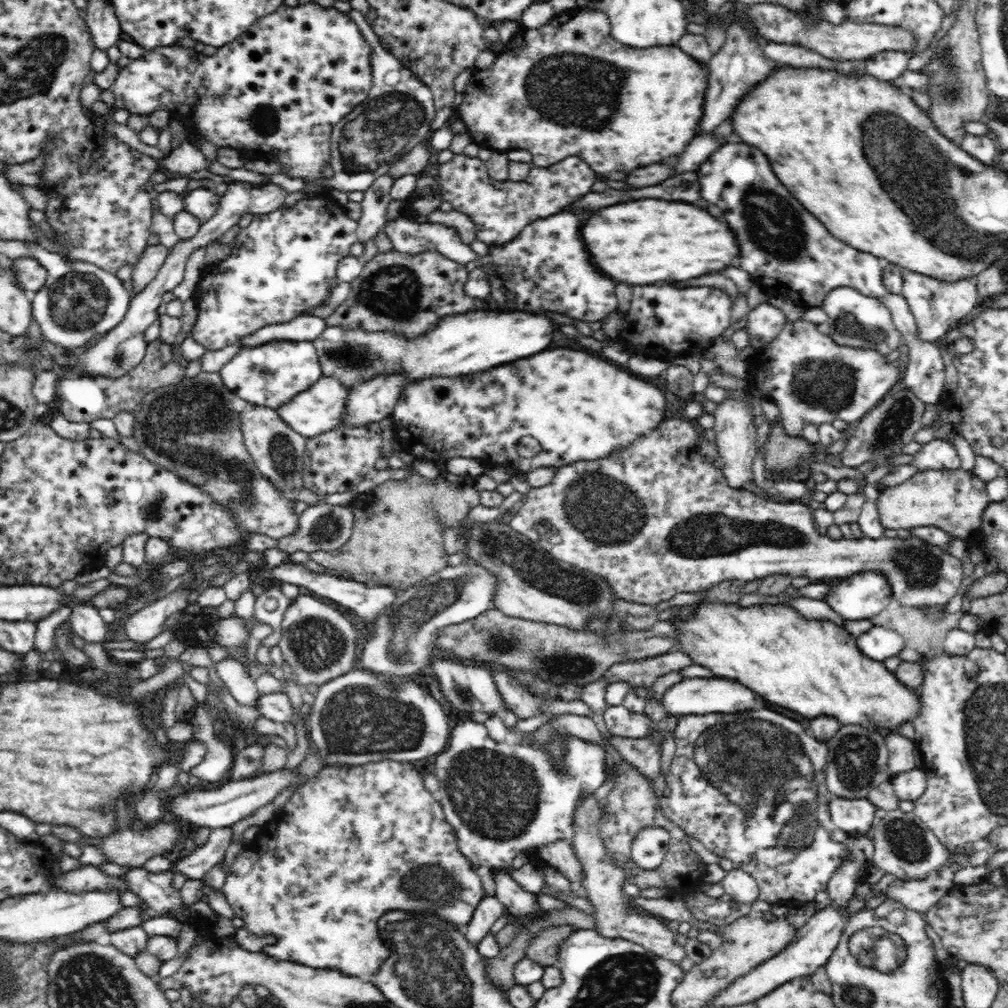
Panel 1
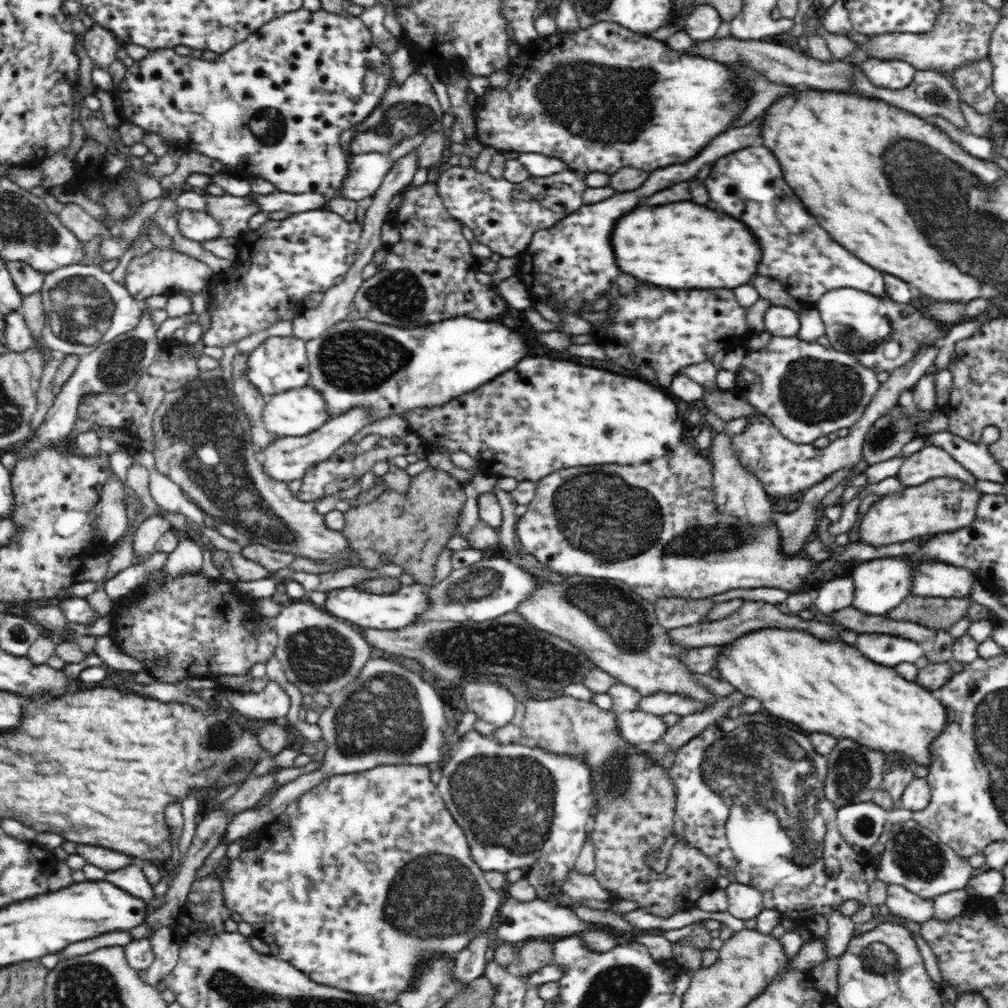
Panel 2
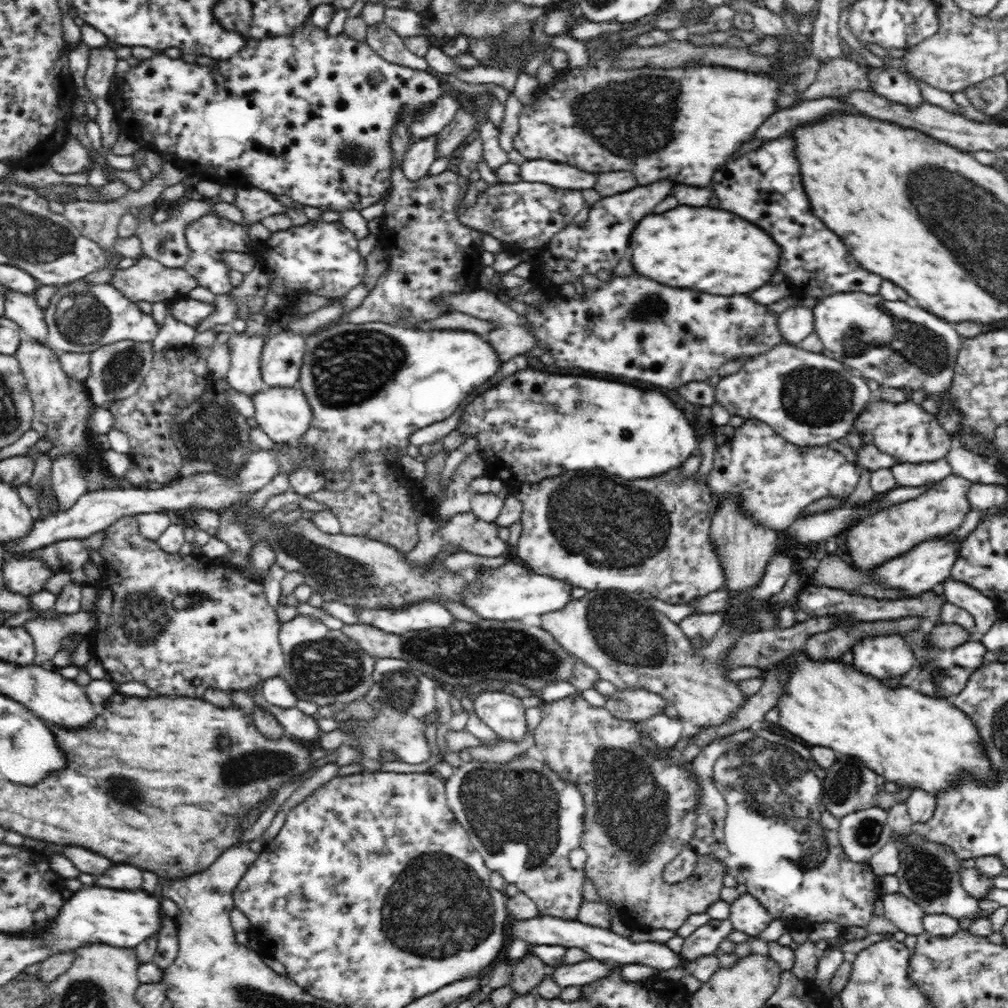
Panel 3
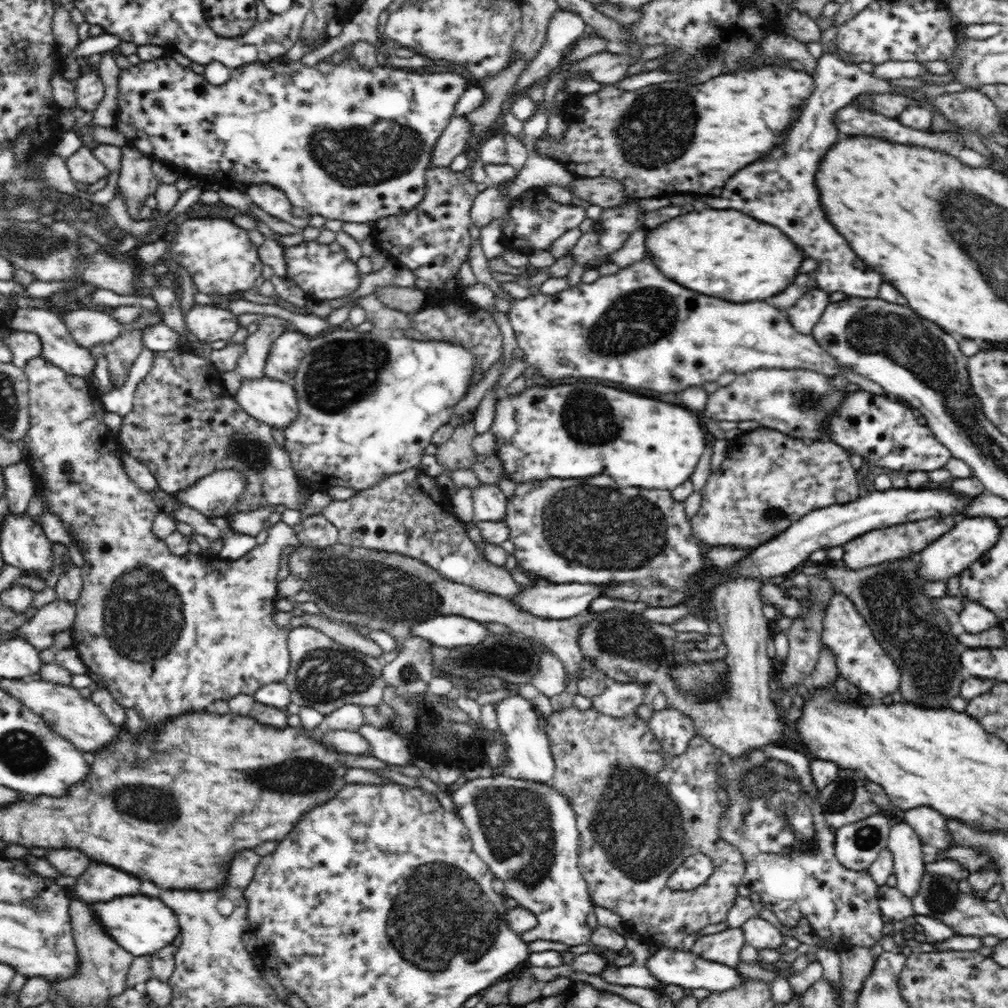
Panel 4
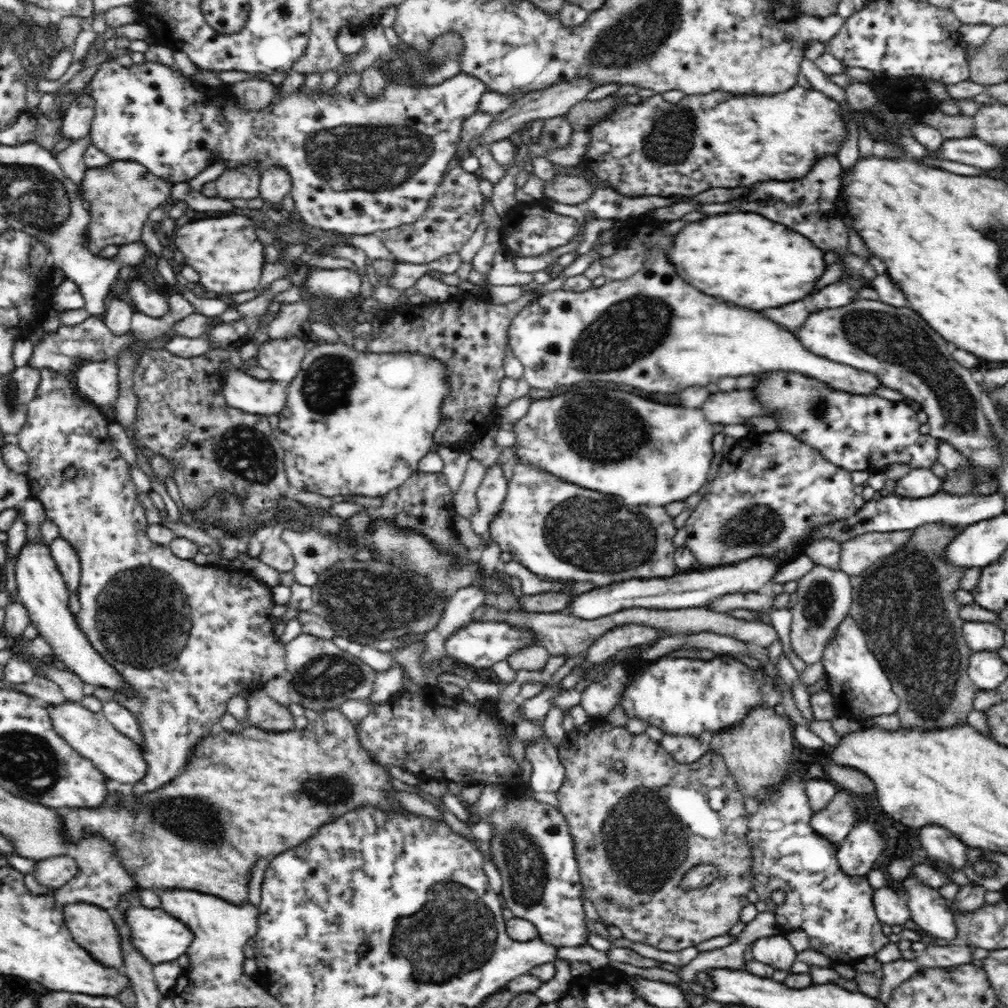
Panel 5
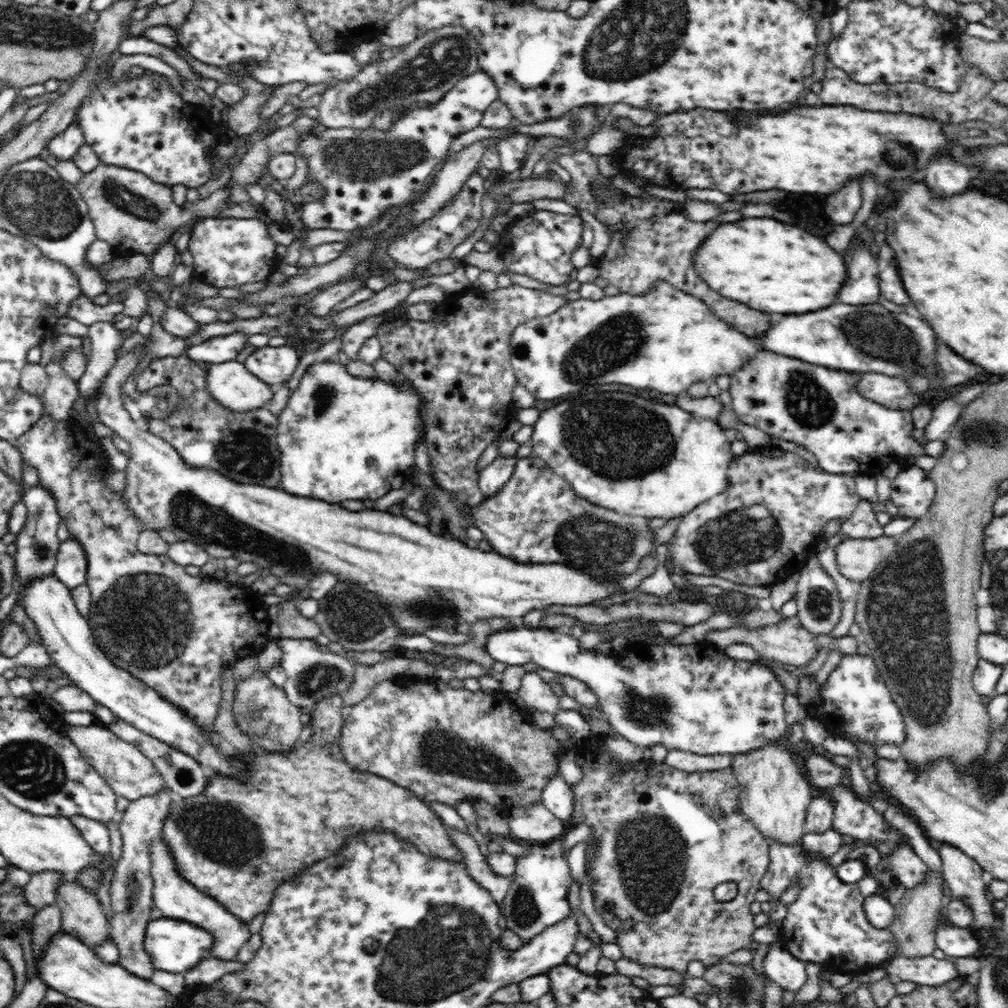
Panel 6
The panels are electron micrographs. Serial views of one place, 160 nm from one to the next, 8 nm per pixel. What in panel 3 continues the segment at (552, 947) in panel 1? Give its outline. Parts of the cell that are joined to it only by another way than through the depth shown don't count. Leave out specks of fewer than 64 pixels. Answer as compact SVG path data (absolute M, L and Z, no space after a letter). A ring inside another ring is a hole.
M529 950L513 963L513 976L509 984L519 995L528 995L542 979L551 977L554 968L543 964L542 959L534 956Z

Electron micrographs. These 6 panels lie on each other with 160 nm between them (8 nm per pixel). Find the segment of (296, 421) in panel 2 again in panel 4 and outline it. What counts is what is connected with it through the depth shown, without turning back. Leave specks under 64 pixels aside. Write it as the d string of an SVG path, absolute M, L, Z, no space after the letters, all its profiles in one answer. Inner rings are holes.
M266 376L241 379L235 401L249 416L271 428L284 430L298 418L296 391L292 383Z

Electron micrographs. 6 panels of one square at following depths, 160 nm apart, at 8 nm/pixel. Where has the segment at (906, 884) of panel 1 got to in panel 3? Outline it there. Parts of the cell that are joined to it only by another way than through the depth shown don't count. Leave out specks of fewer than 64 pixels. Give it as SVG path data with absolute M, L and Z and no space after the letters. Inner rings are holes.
M899 891L881 895L884 916L906 935L918 936L925 932L923 920L926 916L918 904L912 902Z

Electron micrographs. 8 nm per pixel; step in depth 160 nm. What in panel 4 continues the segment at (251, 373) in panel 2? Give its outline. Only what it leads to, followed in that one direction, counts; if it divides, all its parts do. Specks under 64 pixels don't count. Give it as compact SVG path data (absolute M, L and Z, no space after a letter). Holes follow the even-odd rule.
M284 331L274 340L266 358L264 374L274 380L292 383L310 337L299 331Z

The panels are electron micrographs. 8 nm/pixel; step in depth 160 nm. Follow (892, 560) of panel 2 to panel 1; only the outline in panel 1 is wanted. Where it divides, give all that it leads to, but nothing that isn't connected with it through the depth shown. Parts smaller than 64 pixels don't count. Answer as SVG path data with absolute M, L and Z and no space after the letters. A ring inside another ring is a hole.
M880 571L852 574L828 587L824 601L846 620L871 619L893 600L890 584Z

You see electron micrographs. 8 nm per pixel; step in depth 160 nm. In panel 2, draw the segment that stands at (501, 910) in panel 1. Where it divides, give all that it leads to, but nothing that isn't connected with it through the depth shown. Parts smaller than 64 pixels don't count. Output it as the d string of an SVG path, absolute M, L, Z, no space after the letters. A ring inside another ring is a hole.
M496 924L486 932L481 933L476 939L472 940L468 947L456 957L456 964L452 968L452 976L462 984L469 985L478 976L483 976L487 961L485 958L486 950L490 946L490 940L494 937Z

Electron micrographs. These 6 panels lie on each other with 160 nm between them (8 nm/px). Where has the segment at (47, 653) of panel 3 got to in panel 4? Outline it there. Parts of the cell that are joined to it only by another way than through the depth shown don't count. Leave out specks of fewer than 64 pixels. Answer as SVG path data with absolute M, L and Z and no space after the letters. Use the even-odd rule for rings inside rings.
M55 601L44 605L18 630L2 634L1 639L16 635L26 635L26 640L40 652L47 654L52 646L53 636L62 630L72 628L76 616L76 607L70 601Z

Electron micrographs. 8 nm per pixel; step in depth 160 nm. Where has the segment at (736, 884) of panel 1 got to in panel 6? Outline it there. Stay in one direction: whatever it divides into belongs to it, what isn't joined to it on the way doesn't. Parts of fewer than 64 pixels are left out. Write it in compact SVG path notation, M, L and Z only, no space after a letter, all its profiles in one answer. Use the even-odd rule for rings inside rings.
M777 941L772 945L767 945L769 952L764 960L764 973L772 979L784 991L793 992L796 994L804 984L806 984L806 962L798 960L792 956L784 947L781 941Z

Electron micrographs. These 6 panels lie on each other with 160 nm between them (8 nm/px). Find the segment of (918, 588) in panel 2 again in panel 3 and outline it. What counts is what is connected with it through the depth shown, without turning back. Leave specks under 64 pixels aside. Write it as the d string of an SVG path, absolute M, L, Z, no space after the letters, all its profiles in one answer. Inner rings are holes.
M948 576L942 582L947 600L975 618L975 632L982 636L1000 618L995 602L979 590Z

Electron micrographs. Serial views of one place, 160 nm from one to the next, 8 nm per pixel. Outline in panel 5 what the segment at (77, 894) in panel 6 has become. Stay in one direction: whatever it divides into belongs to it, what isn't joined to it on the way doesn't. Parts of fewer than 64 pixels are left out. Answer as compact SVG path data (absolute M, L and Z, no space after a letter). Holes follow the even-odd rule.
M84 902L68 904L63 910L64 921L68 926L69 932L81 948L84 948L102 966L118 970L126 975L120 934L107 910Z

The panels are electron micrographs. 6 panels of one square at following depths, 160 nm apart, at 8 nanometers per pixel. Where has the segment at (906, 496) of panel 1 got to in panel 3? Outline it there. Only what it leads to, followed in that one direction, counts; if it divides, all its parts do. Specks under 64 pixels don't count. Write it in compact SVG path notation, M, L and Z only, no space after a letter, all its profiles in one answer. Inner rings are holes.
M951 475L934 483L930 490L915 499L894 504L862 518L846 531L842 539L848 546L852 564L862 571L870 571L888 562L888 559L907 554L922 542L956 532L971 510L967 492L970 491L972 484L966 478Z

